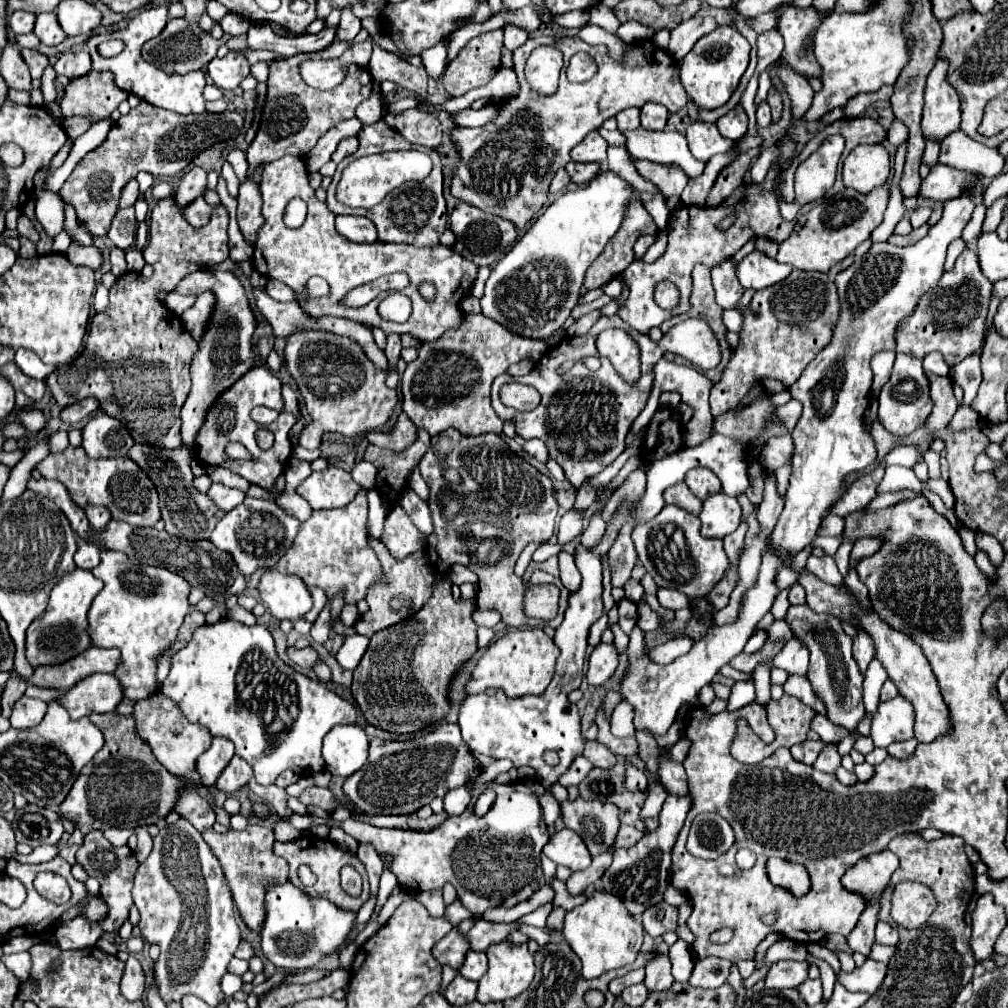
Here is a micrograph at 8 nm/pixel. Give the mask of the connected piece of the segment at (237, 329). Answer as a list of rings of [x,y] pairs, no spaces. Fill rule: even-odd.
[[[198,271],[194,275],[188,275],[180,281],[180,285],[176,287],[176,293],[180,295],[202,295],[202,293],[214,293],[214,319],[210,319],[210,331],[206,331],[206,335],[202,335],[200,339],[200,347],[192,359],[192,391],[188,393],[188,399],[182,407],[182,441],[184,445],[194,449],[194,435],[198,435],[198,427],[202,427],[204,419],[206,419],[206,411],[210,411],[210,407],[216,403],[218,395],[222,395],[222,391],[226,391],[226,387],[232,387],[246,371],[250,371],[254,367],[254,349],[252,349],[252,333],[256,329],[256,319],[252,315],[248,297],[240,285],[240,281],[236,279],[233,272],[214,272]]]

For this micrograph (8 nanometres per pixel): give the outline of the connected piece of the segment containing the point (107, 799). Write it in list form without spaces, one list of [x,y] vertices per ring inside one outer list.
[[[118,713],[90,715],[92,723],[104,733],[104,747],[94,755],[94,759],[82,769],[68,797],[60,805],[60,815],[76,823],[76,827],[86,835],[94,829],[130,827],[160,823],[174,807],[178,799],[180,779],[170,775],[158,759],[154,759],[150,747],[134,733],[134,719],[122,717]]]

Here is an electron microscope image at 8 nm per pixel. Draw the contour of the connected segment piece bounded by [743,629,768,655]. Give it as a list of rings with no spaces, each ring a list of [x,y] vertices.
[[[760,629],[756,635],[752,635],[752,637],[748,639],[748,643],[746,643],[746,647],[744,647],[743,652],[748,653],[748,655],[752,655],[754,651],[760,651],[766,639],[768,639],[766,631],[764,631],[764,629]]]

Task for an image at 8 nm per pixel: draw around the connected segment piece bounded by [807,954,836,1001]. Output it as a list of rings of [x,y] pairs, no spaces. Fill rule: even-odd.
[[[810,954],[807,955],[807,962],[820,967],[820,979],[822,979],[822,985],[824,985],[824,999],[828,1001],[828,999],[832,997],[832,987],[834,987],[834,983],[836,983],[836,975],[834,975],[832,967],[830,967],[826,961],[812,959]]]

